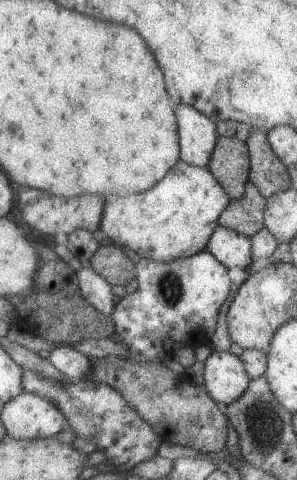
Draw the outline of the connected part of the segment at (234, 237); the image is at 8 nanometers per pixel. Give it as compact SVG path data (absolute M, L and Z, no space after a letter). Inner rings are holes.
M222 226L215 227L206 251L229 270L233 267L252 269L252 242L249 237Z

